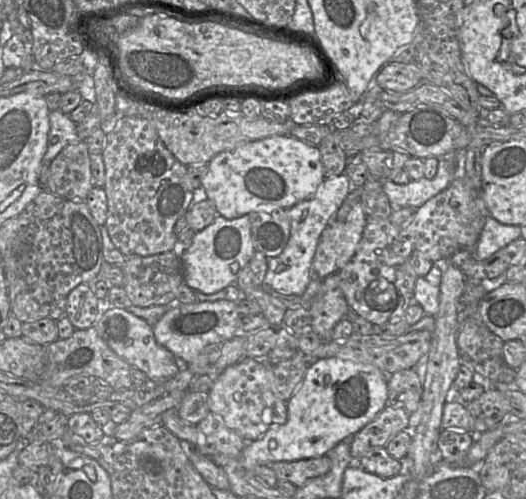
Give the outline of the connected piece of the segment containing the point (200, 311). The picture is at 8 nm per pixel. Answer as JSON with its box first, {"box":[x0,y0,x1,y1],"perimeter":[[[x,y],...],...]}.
{"box":[152,299,239,379],"perimeter":[[[221,299],[214,302],[203,301],[199,303],[183,304],[176,302],[169,308],[152,327],[156,341],[174,354],[178,359],[189,364],[189,369],[196,375],[208,375],[210,379],[216,379],[213,375],[213,365],[207,367],[208,358],[203,353],[204,349],[214,343],[224,343],[239,335],[239,313],[236,303]]]}

